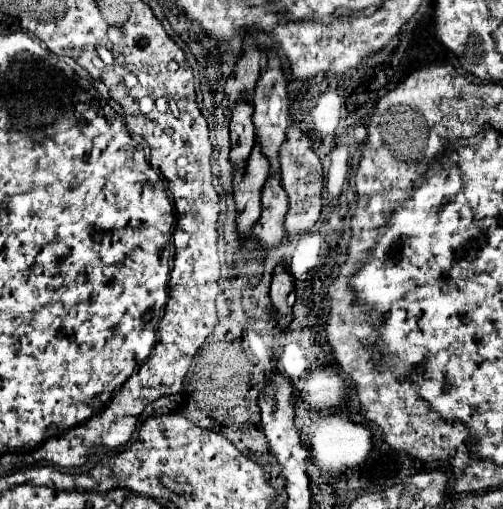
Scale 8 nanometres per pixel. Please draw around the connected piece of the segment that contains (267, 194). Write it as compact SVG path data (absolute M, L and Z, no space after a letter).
M279 173L273 177L267 177L263 185L263 195L261 195L261 217L253 225L253 233L259 237L263 247L275 247L283 237L283 221L285 213L289 209L289 197L281 185Z

